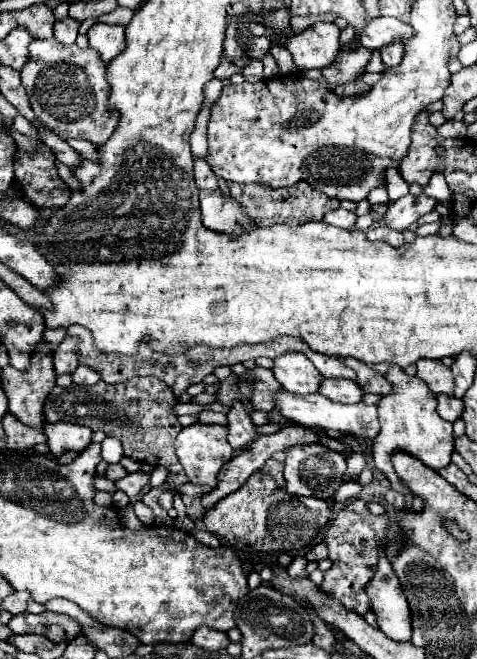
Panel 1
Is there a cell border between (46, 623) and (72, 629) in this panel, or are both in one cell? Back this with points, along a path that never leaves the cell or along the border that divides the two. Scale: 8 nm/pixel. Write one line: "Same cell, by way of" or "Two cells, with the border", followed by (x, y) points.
Same cell, by way of (55, 619)

